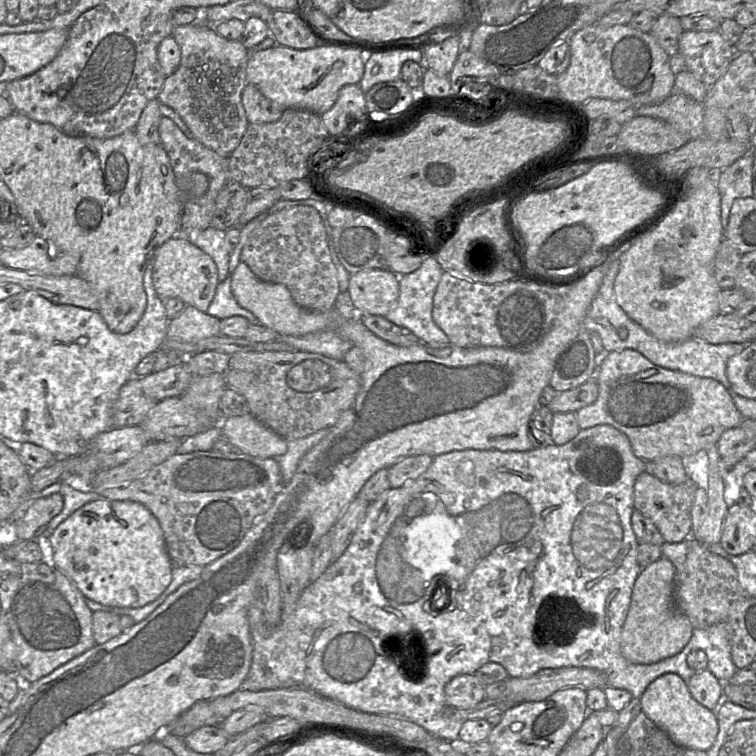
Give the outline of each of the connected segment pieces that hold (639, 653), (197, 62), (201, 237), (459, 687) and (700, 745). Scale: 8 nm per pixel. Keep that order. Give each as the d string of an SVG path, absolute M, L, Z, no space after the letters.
M661 557L643 568L633 587L629 611L621 633L621 654L634 664L652 664L678 654L689 642L693 626L689 619L680 613L674 602L676 568L667 558Z
M208 23L175 26L172 36L181 50L180 65L172 75L165 78L157 98L160 103L172 108L182 118L194 139L218 155L228 158L238 147L249 125L241 100L247 84L248 49L240 40L227 40L222 37Z
M209 227L197 235L189 235L187 238L213 259L218 270L218 281L223 282L229 272L231 255L226 243L226 231Z
M462 674L446 684L444 693L448 706L469 709L485 699L485 686L475 674Z
M667 673L653 681L640 698L645 713L678 746L707 751L718 734L716 713L696 701L686 682L677 674Z

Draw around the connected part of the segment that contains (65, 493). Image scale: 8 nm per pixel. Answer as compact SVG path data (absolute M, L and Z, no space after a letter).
M64 481L56 482L50 486L47 486L39 493L32 493L31 497L33 497L33 499L45 498L58 492L61 493L64 498L64 507L57 516L55 516L46 526L42 527L44 530L47 530L45 532L45 535L47 536L82 506L89 502L102 499L99 494L93 491L84 493L73 489Z

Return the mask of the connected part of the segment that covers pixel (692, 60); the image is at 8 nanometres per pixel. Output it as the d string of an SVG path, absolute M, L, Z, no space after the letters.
M717 30L683 31L678 42L686 70L693 73L707 87L723 76L736 55L732 45Z

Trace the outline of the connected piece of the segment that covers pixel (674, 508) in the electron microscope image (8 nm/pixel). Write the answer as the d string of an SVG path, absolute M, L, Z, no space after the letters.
M649 470L641 473L634 484L634 508L652 521L664 542L679 543L692 535L690 511L696 489L691 480L679 485L671 485L656 478Z

